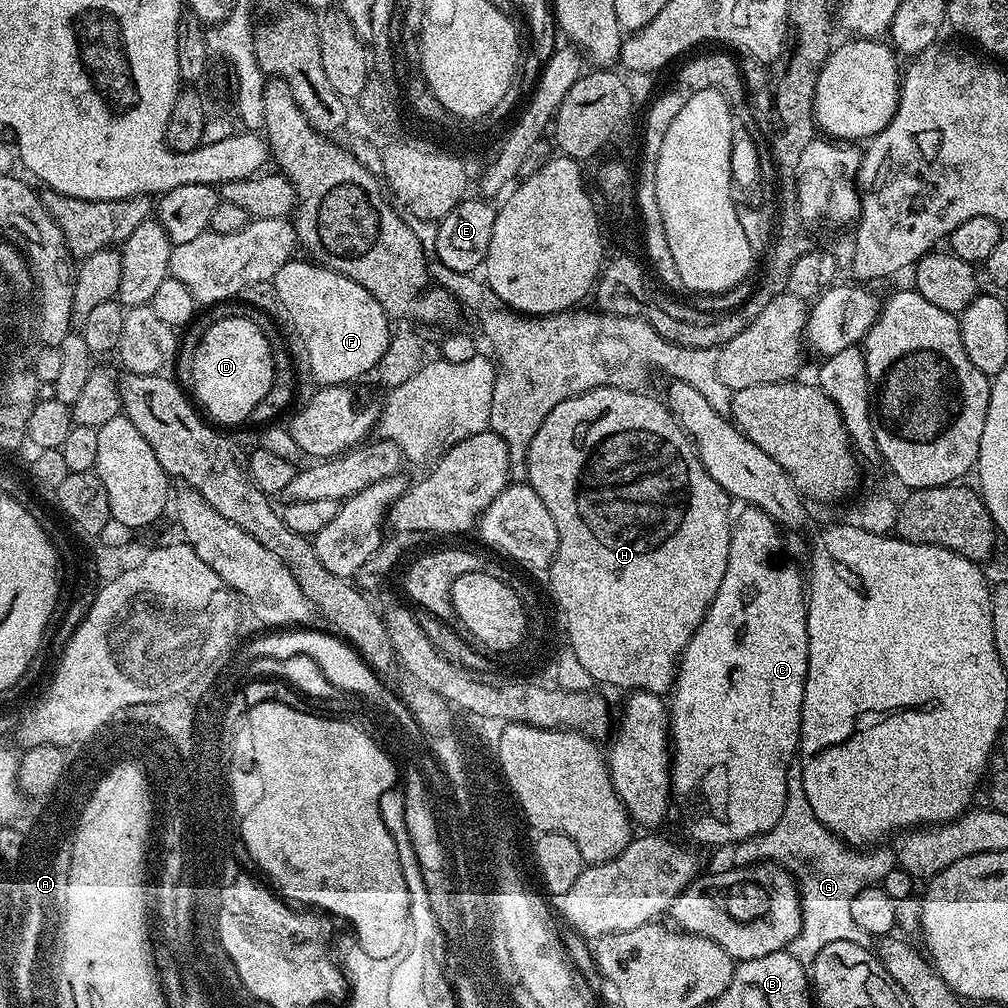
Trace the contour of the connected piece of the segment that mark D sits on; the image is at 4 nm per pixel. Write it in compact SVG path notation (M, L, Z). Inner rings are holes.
M225 315L219 319L201 334L192 352L190 392L195 403L217 420L212 419L217 425L240 424L251 417L254 406L270 392L275 358L266 334L252 320Z

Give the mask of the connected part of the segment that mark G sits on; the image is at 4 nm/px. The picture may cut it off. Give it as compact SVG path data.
M794 762L788 767L788 793L782 818L778 818L769 832L731 845L730 852L735 867L746 868L764 861L778 864L792 873L800 889L802 926L800 933L792 939L790 951L799 964L808 966L818 954L822 954L822 946L830 946L830 942L846 942L850 934L856 932L854 918L850 918L850 902L854 902L854 894L879 885L894 867L893 849L880 847L884 846L871 850L849 846L818 822L814 810L810 810L810 802L806 802L799 763Z

